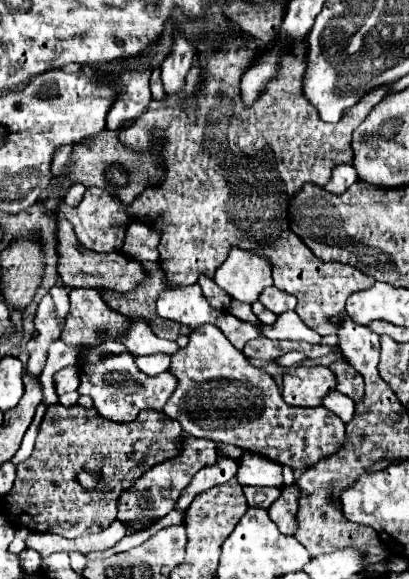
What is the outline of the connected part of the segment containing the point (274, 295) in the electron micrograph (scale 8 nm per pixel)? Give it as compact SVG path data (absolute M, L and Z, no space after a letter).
M270 286L262 292L260 296L260 302L274 314L282 314L286 310L294 310L296 308L296 298L288 292L282 292L278 290L276 286Z

